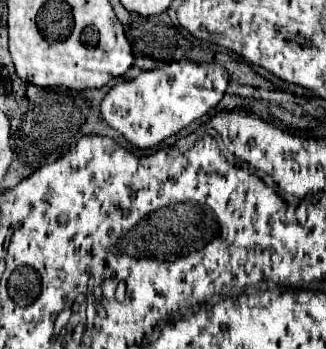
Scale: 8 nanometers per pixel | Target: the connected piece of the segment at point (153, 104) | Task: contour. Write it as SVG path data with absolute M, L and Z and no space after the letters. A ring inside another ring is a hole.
M182 60L162 70L144 72L128 84L114 86L104 96L100 114L106 124L122 134L134 148L148 150L214 110L224 96L226 84L228 72L222 66Z

